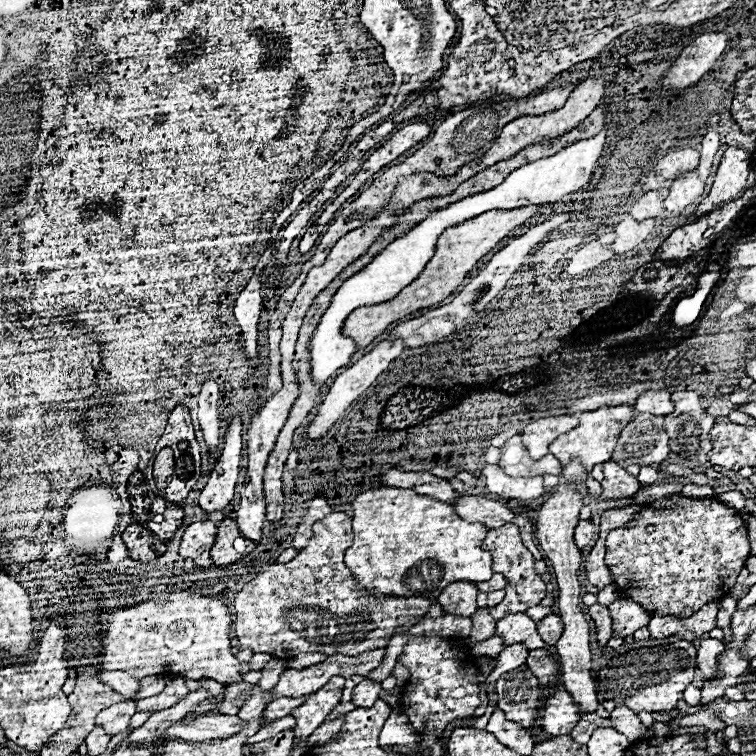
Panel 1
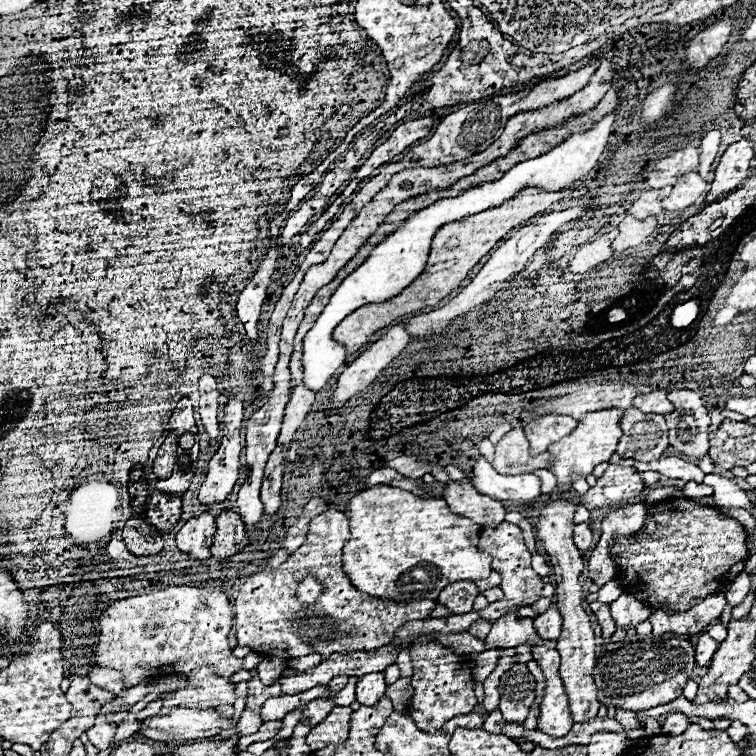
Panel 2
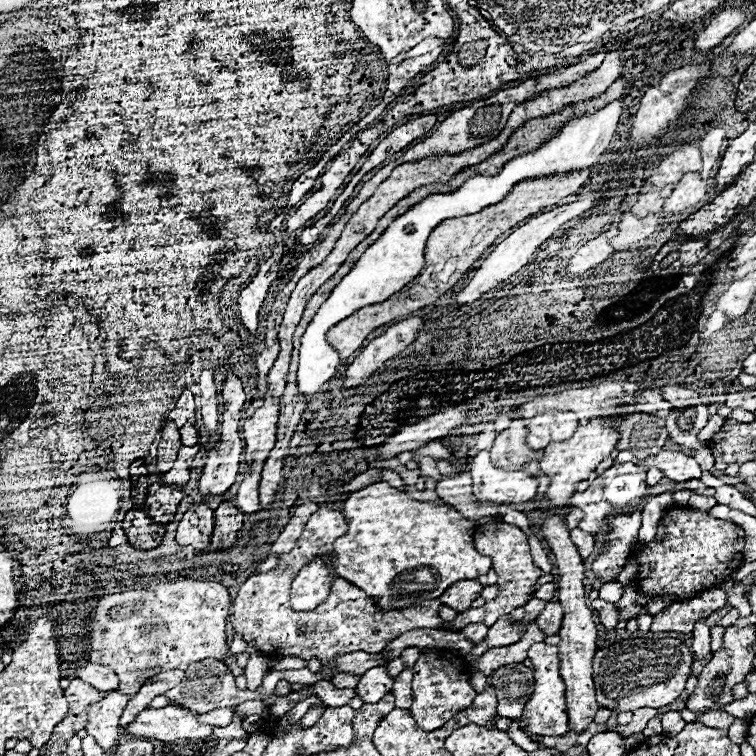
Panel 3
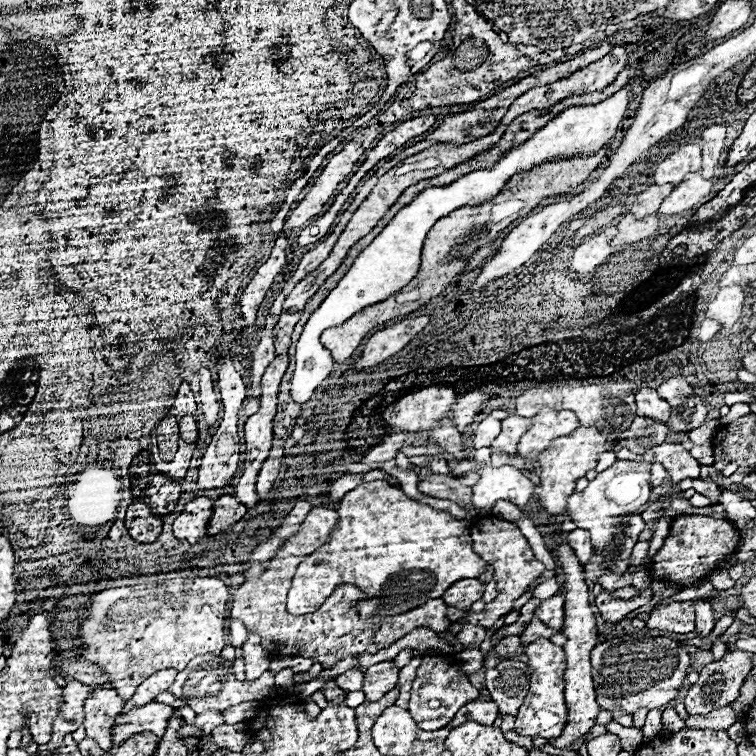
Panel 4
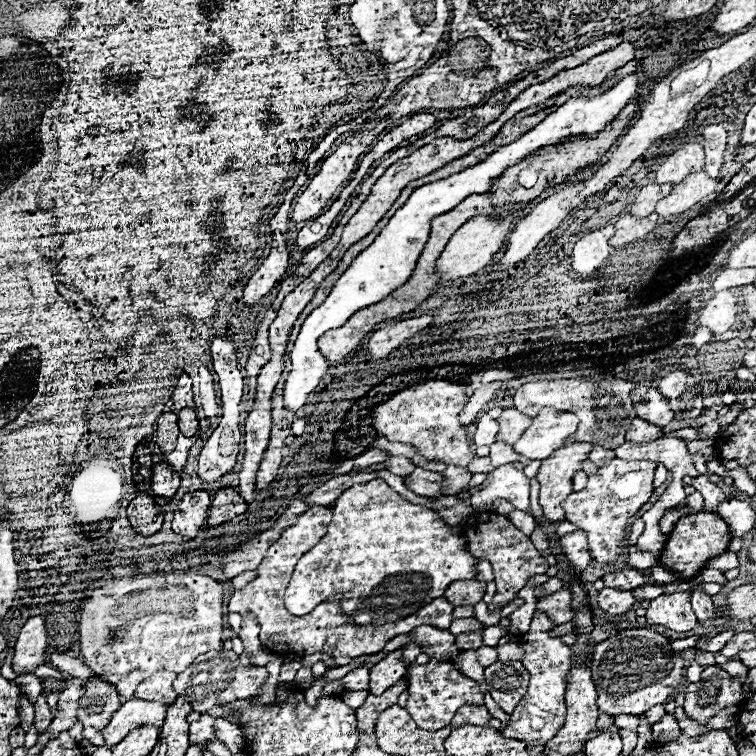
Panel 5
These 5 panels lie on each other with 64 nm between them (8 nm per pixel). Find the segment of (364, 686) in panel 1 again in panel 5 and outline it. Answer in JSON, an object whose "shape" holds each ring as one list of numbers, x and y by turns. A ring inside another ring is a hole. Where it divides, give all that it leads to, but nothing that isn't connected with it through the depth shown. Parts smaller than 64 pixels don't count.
{"shape":[[398,648,394,652,390,652,384,660,380,660,378,664,372,666,370,670,370,694,382,694,384,688,390,688,390,684,398,682,408,668,408,662,402,658,404,648]]}

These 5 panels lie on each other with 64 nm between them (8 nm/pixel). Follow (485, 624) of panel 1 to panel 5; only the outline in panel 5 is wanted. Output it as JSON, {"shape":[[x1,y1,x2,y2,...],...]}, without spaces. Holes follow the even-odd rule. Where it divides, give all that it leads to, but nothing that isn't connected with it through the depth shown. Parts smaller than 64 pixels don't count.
{"shape":[[472,632,472,634,460,634,456,636,456,646,460,650,476,650,482,646,482,632]]}

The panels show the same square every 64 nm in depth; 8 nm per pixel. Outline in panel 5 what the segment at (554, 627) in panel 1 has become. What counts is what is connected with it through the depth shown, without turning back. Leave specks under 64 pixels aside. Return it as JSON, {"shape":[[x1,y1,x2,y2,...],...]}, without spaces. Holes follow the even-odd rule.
{"shape":[[562,588,560,592,554,592,550,596,546,596,542,602,538,602,536,606,546,612,556,624,564,624,564,622,570,622,574,618,574,608,572,608,572,592,570,588]]}

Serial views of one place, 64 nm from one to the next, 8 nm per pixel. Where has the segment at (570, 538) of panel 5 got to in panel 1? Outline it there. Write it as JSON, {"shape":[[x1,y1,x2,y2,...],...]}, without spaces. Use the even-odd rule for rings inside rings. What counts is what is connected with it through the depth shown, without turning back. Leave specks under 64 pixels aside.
{"shape":[[580,520,580,522,578,522,578,526,576,526,576,530,574,530,576,546,578,546,580,550,582,550,582,548,586,548,586,546,590,544,592,536,594,536,594,524,592,524,590,520]]}

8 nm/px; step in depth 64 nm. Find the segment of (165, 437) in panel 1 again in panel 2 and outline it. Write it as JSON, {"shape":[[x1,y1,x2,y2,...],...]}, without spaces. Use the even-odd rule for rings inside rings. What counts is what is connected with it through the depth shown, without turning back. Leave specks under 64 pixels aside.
{"shape":[[190,398,178,400,178,406,176,406,176,410,172,412,170,422,168,422,168,430,174,430,176,434,178,434,178,432,188,432,188,430,190,430,190,432,196,432,196,422,194,422]]}

